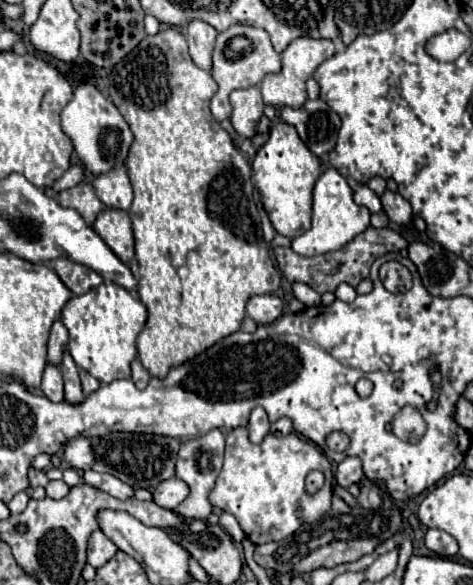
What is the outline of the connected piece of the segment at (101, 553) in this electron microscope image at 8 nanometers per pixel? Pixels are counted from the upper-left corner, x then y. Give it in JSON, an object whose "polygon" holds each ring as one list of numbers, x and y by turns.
{"polygon":[[101,530,91,534,87,560,93,568,101,568,103,564,107,564,107,560,111,560,115,556,115,552,119,552,119,548]]}

